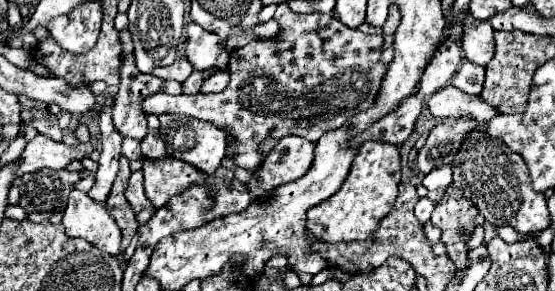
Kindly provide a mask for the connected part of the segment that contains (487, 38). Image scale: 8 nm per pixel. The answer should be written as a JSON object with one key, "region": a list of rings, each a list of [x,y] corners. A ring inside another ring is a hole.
{"region":[[[477,19],[471,23],[467,31],[463,25],[461,47],[471,63],[487,65],[489,59],[493,57],[493,27],[487,21],[477,21]]]}

